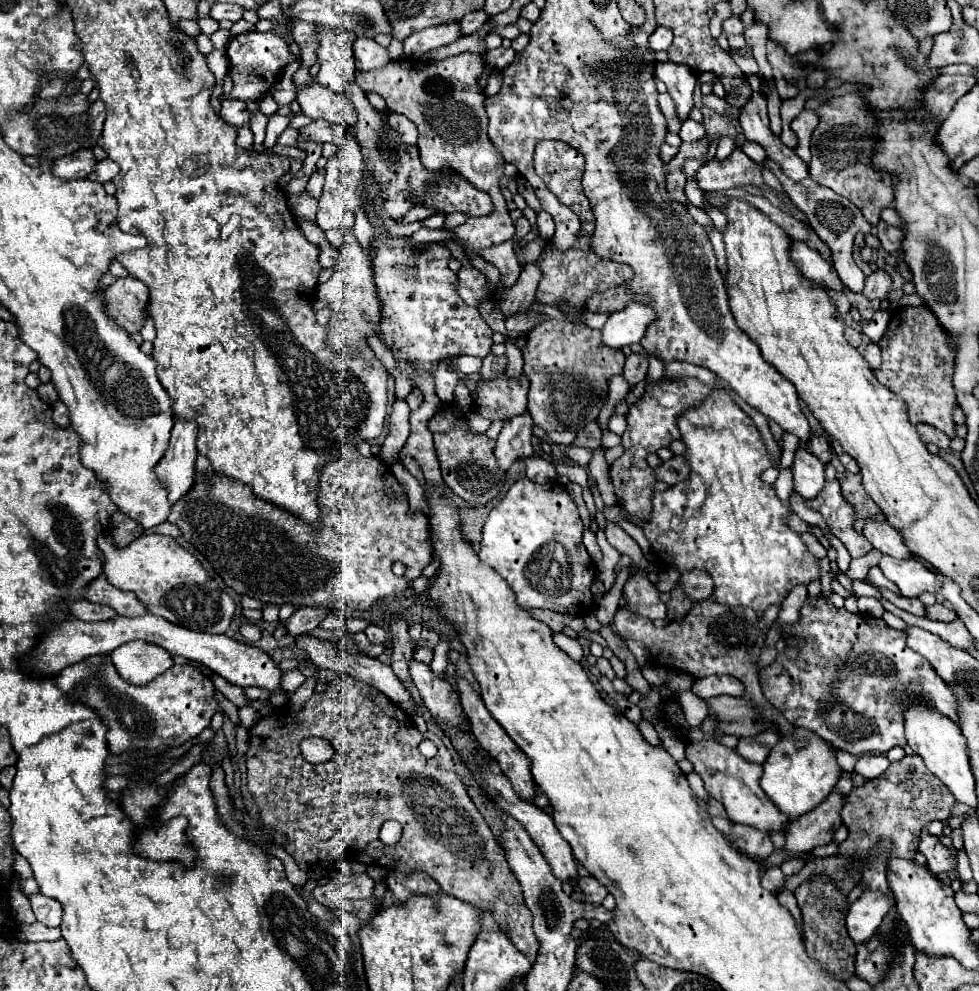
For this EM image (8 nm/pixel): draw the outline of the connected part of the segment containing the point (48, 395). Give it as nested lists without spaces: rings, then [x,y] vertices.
[[[48,382],[48,384],[40,384],[38,386],[38,394],[40,394],[40,398],[46,402],[54,402],[54,400],[58,400],[58,392],[56,392],[56,386],[52,384],[52,382]]]

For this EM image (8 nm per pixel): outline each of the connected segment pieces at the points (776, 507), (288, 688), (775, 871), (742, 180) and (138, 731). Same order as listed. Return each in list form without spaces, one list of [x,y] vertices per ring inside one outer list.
[[[686,362],[664,364],[662,380],[676,380],[686,376],[714,386],[710,396],[704,398],[704,402],[688,408],[688,412],[682,412],[678,418],[678,430],[682,442],[686,444],[684,458],[690,466],[690,476],[688,480],[678,482],[668,490],[652,494],[652,514],[648,520],[630,516],[624,508],[620,508],[620,514],[624,520],[640,526],[652,550],[656,554],[664,554],[664,560],[674,568],[678,568],[680,572],[690,572],[690,570],[708,572],[714,580],[712,598],[716,602],[726,604],[730,608],[746,606],[752,608],[754,612],[766,612],[772,604],[780,604],[782,600],[786,600],[792,586],[798,584],[808,586],[810,582],[820,578],[818,558],[806,548],[802,534],[794,532],[786,524],[786,518],[794,514],[792,508],[778,498],[774,486],[766,484],[760,478],[764,470],[778,466],[780,460],[774,460],[770,456],[752,418],[732,400],[732,394],[728,390],[718,386],[718,376],[708,368]]]
[[[299,670],[282,673],[282,689],[288,693],[293,693],[304,682],[304,675]]]
[[[768,868],[764,872],[764,876],[762,876],[762,886],[766,890],[778,892],[784,886],[784,880],[786,880],[786,876],[784,876],[784,872],[780,868]]]
[[[736,148],[724,162],[712,160],[706,162],[698,172],[696,172],[696,182],[700,186],[700,190],[722,190],[722,188],[738,188],[738,186],[746,186],[746,184],[754,184],[754,186],[762,186],[766,192],[766,198],[782,208],[784,212],[786,206],[784,202],[780,202],[776,198],[776,194],[764,186],[762,182],[762,172],[758,168],[756,162],[752,162],[740,148]]]
[[[94,656],[64,668],[56,678],[56,686],[68,694],[72,686],[84,682],[84,678],[88,684],[82,698],[100,712],[104,722],[108,722],[106,738],[112,754],[124,750],[140,750],[142,756],[158,754],[166,748],[190,742],[210,726],[212,714],[220,710],[214,700],[212,680],[192,666],[172,666],[150,684],[134,686],[122,680],[112,664],[102,664],[100,656]]]

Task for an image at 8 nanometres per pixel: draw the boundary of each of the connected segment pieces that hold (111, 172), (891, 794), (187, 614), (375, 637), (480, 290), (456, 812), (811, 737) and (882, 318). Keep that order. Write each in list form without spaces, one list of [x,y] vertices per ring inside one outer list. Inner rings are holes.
[[[106,158],[106,160],[96,162],[96,170],[92,174],[88,174],[88,178],[94,180],[94,182],[108,182],[108,180],[114,180],[114,176],[118,172],[120,172],[118,164],[112,162],[110,158]]]
[[[918,754],[906,756],[900,762],[892,762],[890,768],[886,770],[886,774],[882,774],[876,780],[870,780],[868,784],[864,784],[862,788],[854,788],[850,792],[850,796],[846,798],[846,804],[842,808],[842,820],[848,826],[850,836],[838,846],[838,856],[846,856],[850,858],[848,862],[848,872],[860,872],[860,884],[864,892],[880,892],[884,896],[894,896],[890,886],[888,886],[888,862],[892,856],[896,858],[906,858],[906,860],[914,860],[914,856],[918,854],[918,844],[920,844],[920,830],[926,822],[936,820],[936,816],[950,816],[950,808],[954,804],[954,796],[952,792],[924,766],[924,760]],[[882,840],[890,840],[892,846],[888,850],[878,852],[876,848],[880,846]]]
[[[100,534],[98,548],[104,552],[102,572],[108,582],[120,590],[134,592],[148,612],[194,632],[224,634],[230,626],[236,606],[234,600],[218,588],[202,564],[182,546],[178,546],[174,538],[146,534],[124,548],[116,548],[108,534]]]
[[[370,624],[370,626],[364,630],[364,634],[368,636],[368,640],[370,640],[372,644],[384,644],[384,642],[386,642],[386,630],[384,630],[382,626]]]
[[[462,266],[458,272],[458,294],[468,306],[478,306],[480,300],[490,298],[486,278],[472,266]]]
[[[338,676],[332,684],[336,686],[330,686],[326,692],[314,692],[312,698],[304,704],[304,708],[300,712],[292,712],[290,708],[278,708],[274,710],[272,714],[260,718],[252,728],[250,728],[250,748],[248,748],[248,790],[258,806],[258,812],[260,812],[260,820],[264,822],[264,826],[268,830],[274,830],[274,832],[280,832],[286,836],[286,844],[284,844],[284,850],[296,860],[296,864],[310,864],[325,869],[326,865],[330,865],[326,862],[338,861],[338,856],[346,856],[348,860],[356,860],[356,862],[364,862],[364,864],[378,864],[378,866],[384,866],[388,870],[402,870],[402,872],[414,872],[414,870],[424,870],[428,872],[444,892],[448,894],[454,894],[456,898],[462,898],[464,902],[470,902],[478,908],[484,908],[484,910],[492,910],[496,920],[500,922],[502,930],[508,932],[510,940],[514,942],[514,946],[518,950],[522,950],[524,954],[528,954],[528,958],[536,958],[536,952],[538,952],[538,940],[534,936],[534,930],[532,930],[532,914],[530,910],[524,906],[524,898],[522,898],[522,890],[518,886],[518,880],[514,878],[514,874],[510,872],[508,868],[508,862],[506,862],[506,856],[502,852],[502,848],[498,846],[494,834],[490,832],[488,824],[484,822],[482,814],[476,810],[474,802],[470,800],[464,784],[460,782],[460,778],[456,776],[456,768],[454,768],[454,760],[448,752],[448,748],[442,744],[440,738],[432,736],[432,740],[436,742],[438,746],[438,754],[436,758],[426,758],[420,754],[418,750],[418,744],[426,738],[426,734],[420,734],[412,722],[412,718],[408,714],[404,714],[404,710],[400,710],[390,698],[386,698],[384,694],[378,694],[378,690],[374,686],[368,686],[364,682],[358,682],[350,676]],[[308,736],[320,736],[320,738],[326,738],[332,746],[334,746],[334,756],[324,762],[324,764],[310,764],[304,760],[302,752],[300,752],[300,742]],[[386,820],[398,820],[402,824],[402,838],[396,846],[386,846],[378,840],[378,832],[380,832],[380,826],[386,822]]]
[[[796,728],[770,750],[770,756],[764,762],[760,786],[782,814],[786,814],[790,820],[796,820],[800,814],[814,810],[832,792],[838,778],[840,766],[836,764],[834,750],[828,746],[828,742],[806,728]],[[792,742],[798,742],[798,748],[794,748]]]
[[[880,309],[875,314],[875,320],[870,322],[870,329],[862,329],[862,332],[870,338],[872,342],[877,343],[886,332],[890,321],[889,314],[888,311]]]

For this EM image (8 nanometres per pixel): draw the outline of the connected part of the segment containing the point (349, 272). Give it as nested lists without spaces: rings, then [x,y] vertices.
[[[353,233],[343,234],[343,243],[338,250],[340,256],[336,260],[332,278],[326,284],[318,286],[316,298],[328,300],[328,308],[334,310],[334,316],[328,322],[332,326],[332,334],[330,334],[332,348],[342,356],[350,356],[352,348],[362,338],[376,332],[376,324],[380,322],[380,304],[376,298],[372,264],[368,260],[366,250],[356,240],[356,236]]]

